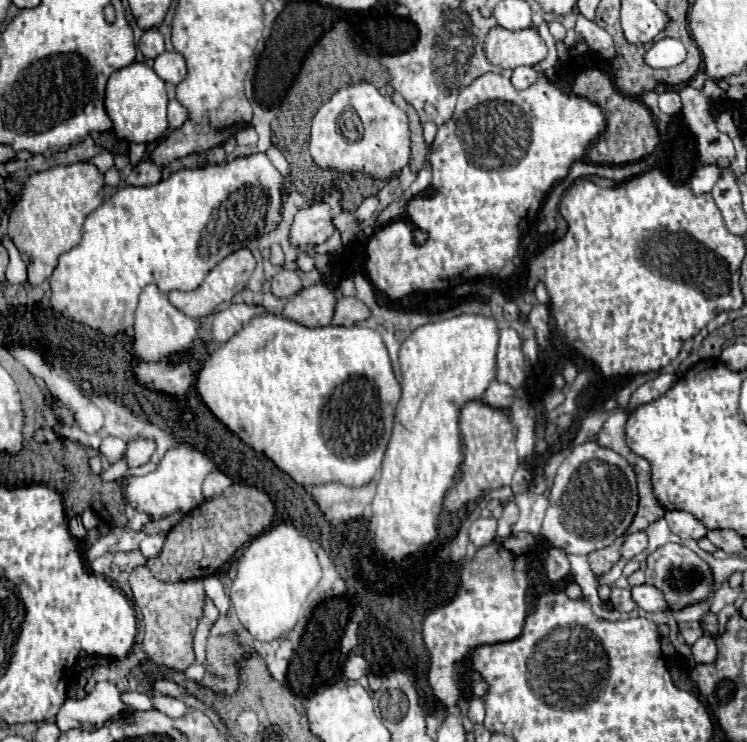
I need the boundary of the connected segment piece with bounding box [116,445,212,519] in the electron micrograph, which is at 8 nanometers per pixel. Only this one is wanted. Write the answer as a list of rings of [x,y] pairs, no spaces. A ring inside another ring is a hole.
[[[178,445],[170,449],[160,461],[158,469],[144,477],[120,477],[116,483],[122,489],[124,501],[136,511],[146,513],[150,519],[164,519],[172,513],[188,513],[204,501],[202,481],[212,471],[212,459],[190,445]]]

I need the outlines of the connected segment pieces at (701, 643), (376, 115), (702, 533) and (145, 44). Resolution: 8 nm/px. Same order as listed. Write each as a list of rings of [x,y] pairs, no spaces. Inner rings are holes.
[[[704,635],[692,645],[692,655],[696,663],[712,663],[716,661],[716,643],[714,637]]]
[[[366,81],[340,89],[328,103],[324,103],[312,119],[312,135],[308,143],[312,163],[320,169],[334,169],[348,175],[370,175],[372,179],[398,177],[400,169],[410,159],[410,131],[406,113],[396,107],[388,97],[382,97],[378,89]],[[346,109],[354,109],[362,121],[364,133],[358,141],[348,141],[338,125],[340,115]]]
[[[667,510],[665,519],[670,530],[683,539],[694,539],[698,541],[698,539],[706,537],[706,527],[694,515],[686,511]]]
[[[148,29],[144,31],[138,49],[146,59],[156,59],[160,53],[164,53],[164,37],[160,35],[158,29]]]

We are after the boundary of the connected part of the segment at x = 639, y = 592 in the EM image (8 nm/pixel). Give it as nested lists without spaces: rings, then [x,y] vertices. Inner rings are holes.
[[[652,585],[632,587],[630,593],[632,593],[634,603],[644,611],[664,611],[666,609],[666,601],[664,601],[662,593]]]

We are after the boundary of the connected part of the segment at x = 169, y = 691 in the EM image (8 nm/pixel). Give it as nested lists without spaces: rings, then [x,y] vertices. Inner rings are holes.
[[[156,679],[152,681],[152,686],[155,691],[162,694],[180,697],[180,695],[186,695],[186,691],[182,687],[178,687],[174,681],[166,681],[166,679]]]

